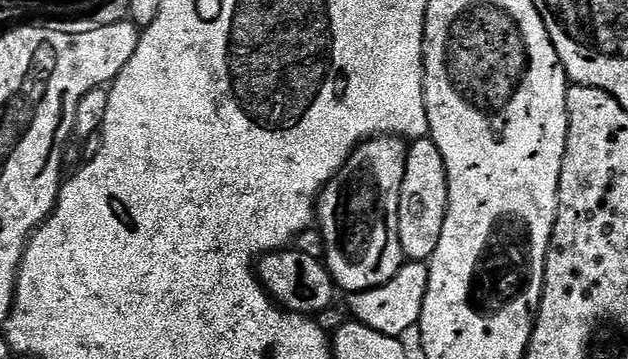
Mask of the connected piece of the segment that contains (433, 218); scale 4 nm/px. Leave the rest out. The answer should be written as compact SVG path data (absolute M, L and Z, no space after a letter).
M416 139L407 146L408 158L406 159L406 175L402 183L402 195L400 196L400 242L404 248L404 256L409 262L424 263L432 258L434 251L438 247L438 241L442 239L442 227L448 211L448 175L444 166L444 159L438 147L430 139Z

